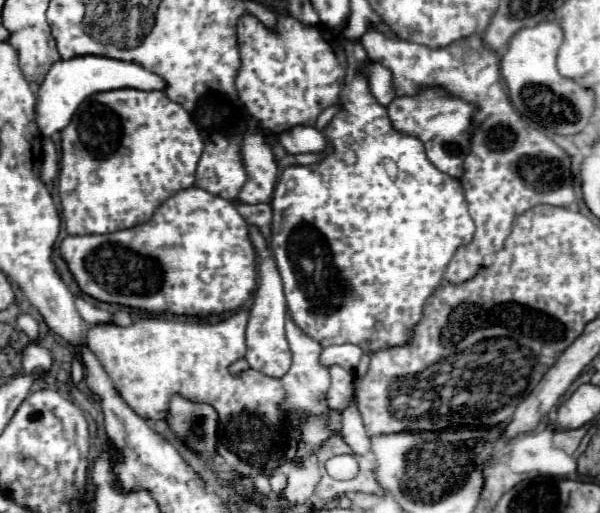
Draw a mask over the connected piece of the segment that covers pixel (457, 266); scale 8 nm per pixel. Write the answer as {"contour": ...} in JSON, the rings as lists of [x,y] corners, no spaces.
{"contour":[[[368,31],[362,35],[360,43],[366,49],[368,59],[378,61],[392,71],[398,97],[414,95],[420,87],[444,87],[454,97],[478,105],[472,149],[464,161],[464,177],[460,181],[470,205],[470,217],[476,223],[476,233],[472,243],[460,247],[450,261],[444,273],[448,283],[472,279],[484,267],[484,259],[500,251],[512,231],[514,217],[542,203],[554,207],[570,207],[576,203],[570,157],[542,131],[520,121],[520,115],[502,89],[498,57],[494,51],[478,47],[482,45],[478,35],[448,47],[432,49],[412,41],[394,41],[378,31]]]}

